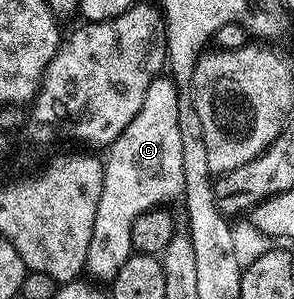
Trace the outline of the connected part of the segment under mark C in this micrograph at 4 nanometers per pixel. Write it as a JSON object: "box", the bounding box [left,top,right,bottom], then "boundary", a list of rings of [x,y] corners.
{"box":[87,76,184,280],"boundary":[[[161,76],[153,80],[150,88],[146,88],[146,100],[142,100],[142,108],[138,108],[138,116],[126,124],[126,128],[107,147],[108,158],[103,159],[104,179],[102,180],[102,196],[98,196],[98,212],[94,212],[94,232],[90,236],[90,252],[88,253],[87,273],[93,279],[110,280],[126,264],[133,253],[132,229],[134,220],[148,210],[154,210],[168,204],[171,198],[181,197],[184,182],[182,170],[182,135],[179,131],[179,92],[171,77]]]}

